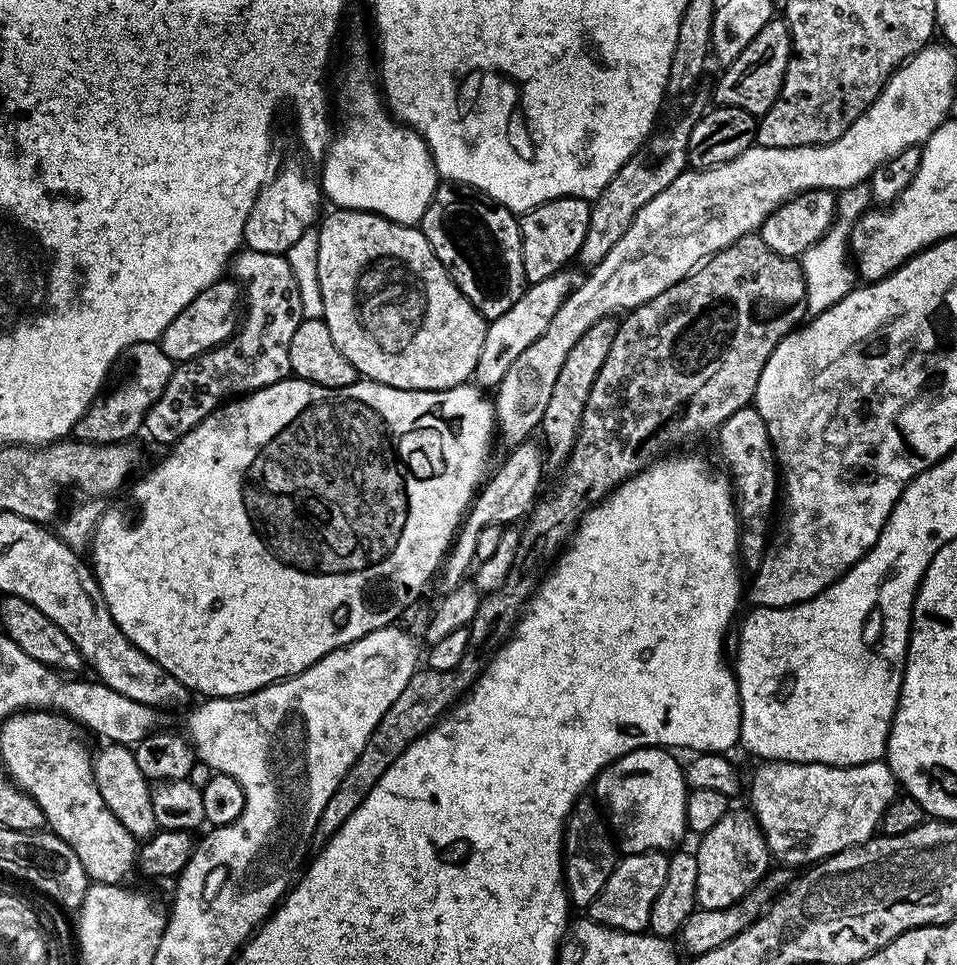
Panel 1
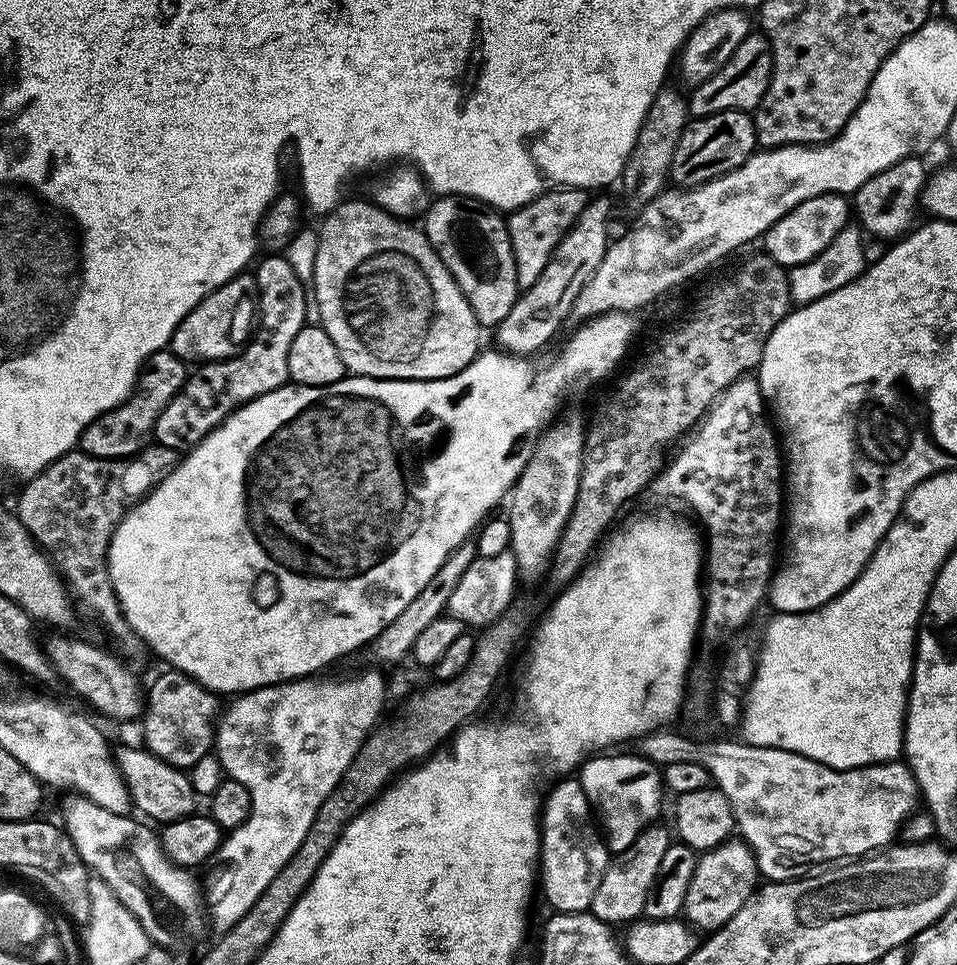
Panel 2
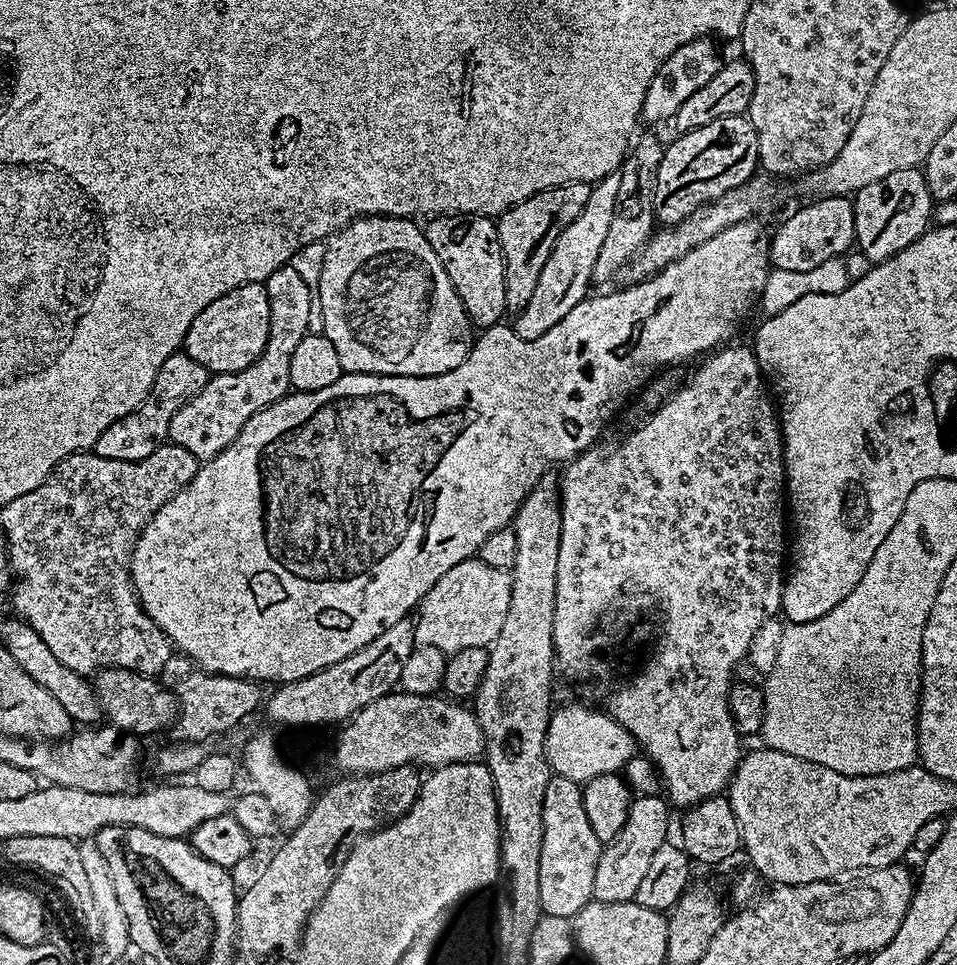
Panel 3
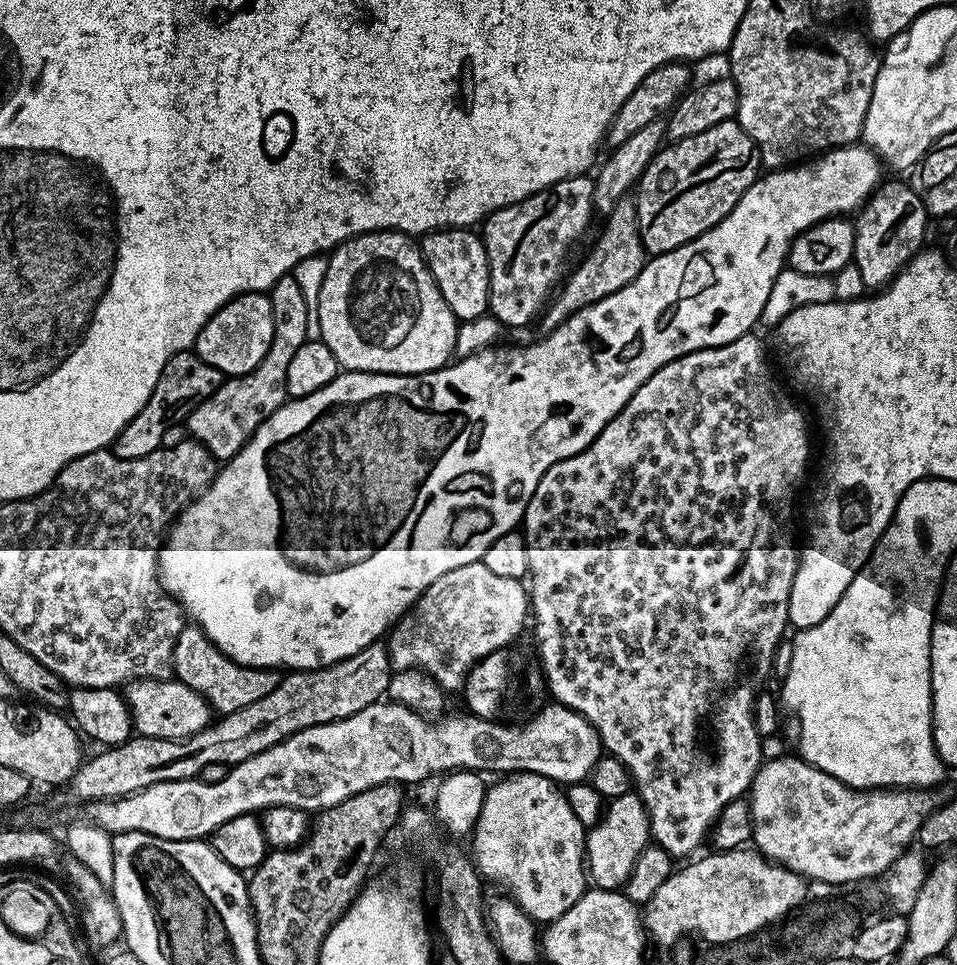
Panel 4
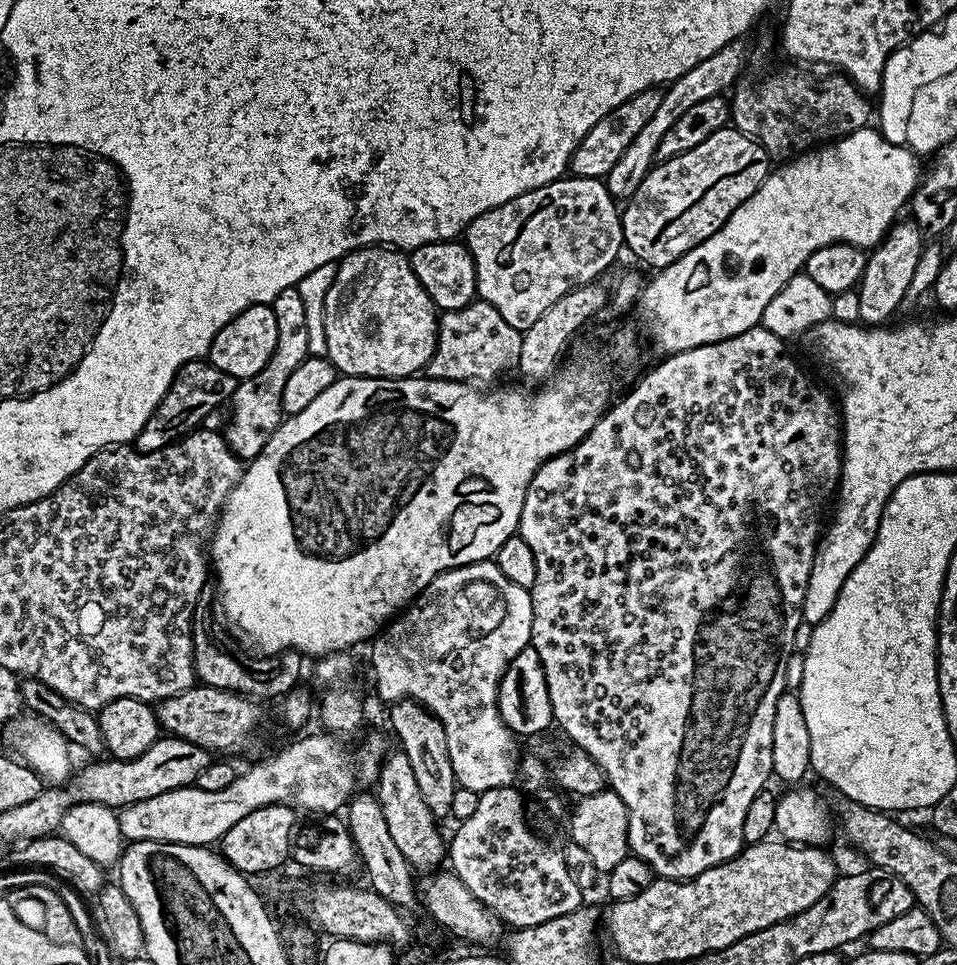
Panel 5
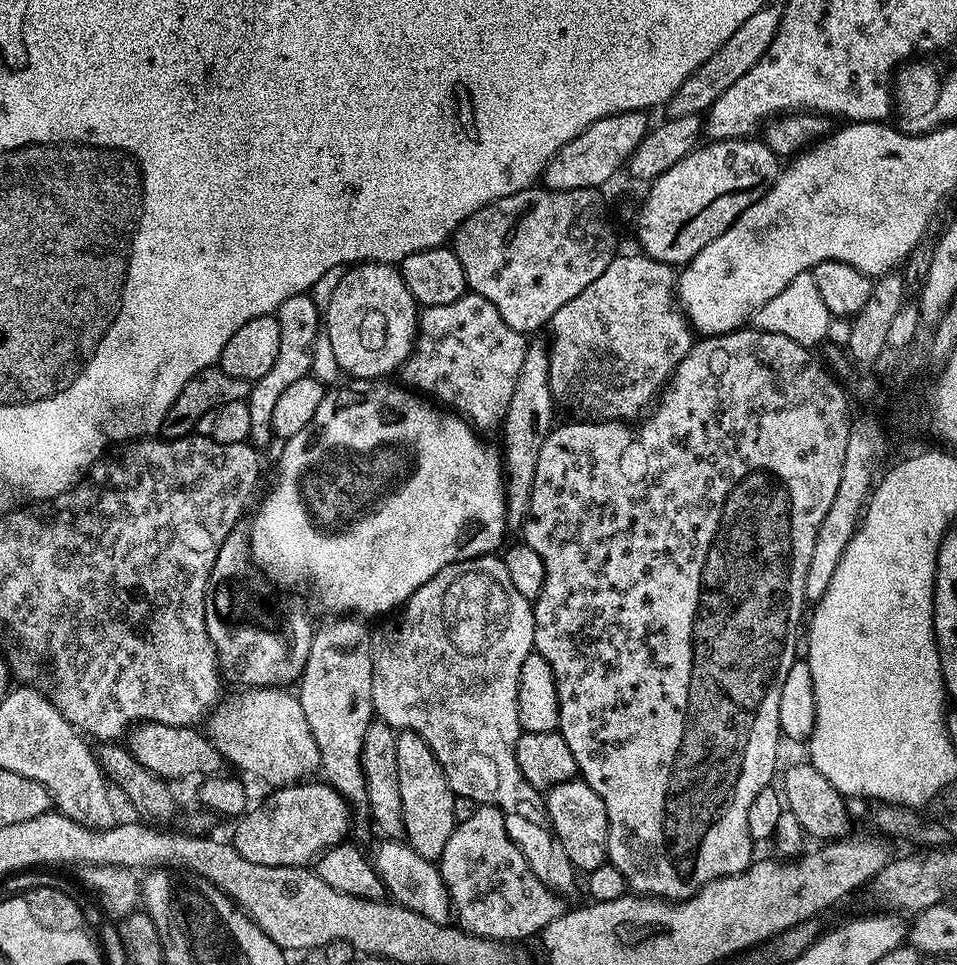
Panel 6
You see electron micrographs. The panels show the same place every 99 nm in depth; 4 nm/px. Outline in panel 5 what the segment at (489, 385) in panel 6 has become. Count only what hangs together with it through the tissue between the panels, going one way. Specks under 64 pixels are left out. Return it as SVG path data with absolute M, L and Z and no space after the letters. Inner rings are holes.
M479 298L471 304L462 306L458 310L449 312L441 311L436 326L436 345L434 354L428 360L427 375L433 380L463 380L465 382L480 382L476 380L496 380L503 372L508 372L517 367L522 354L523 332L510 326L494 306L490 306L485 300Z

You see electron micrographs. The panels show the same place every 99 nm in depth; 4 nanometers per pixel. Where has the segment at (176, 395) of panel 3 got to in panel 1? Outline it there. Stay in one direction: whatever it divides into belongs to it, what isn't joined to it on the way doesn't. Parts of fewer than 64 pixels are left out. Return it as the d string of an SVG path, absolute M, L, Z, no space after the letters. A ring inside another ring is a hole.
M155 340L134 342L116 361L110 379L100 390L100 395L78 418L74 429L75 439L87 444L120 444L123 440L131 440L144 427L144 419L154 402L166 390L166 382L170 382L170 374L174 361L166 358L166 350L162 350Z

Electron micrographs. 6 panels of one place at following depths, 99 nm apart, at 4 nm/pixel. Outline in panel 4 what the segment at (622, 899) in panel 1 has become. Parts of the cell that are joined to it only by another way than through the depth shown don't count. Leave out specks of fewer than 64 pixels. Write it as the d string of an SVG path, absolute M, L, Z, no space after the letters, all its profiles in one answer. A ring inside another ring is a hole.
M632 790L621 796L611 797L597 823L586 832L586 872L591 883L598 888L623 889L624 883L630 878L630 870L634 870L634 862L638 862L638 854L642 854L642 850L647 848L649 843L648 812L640 797Z

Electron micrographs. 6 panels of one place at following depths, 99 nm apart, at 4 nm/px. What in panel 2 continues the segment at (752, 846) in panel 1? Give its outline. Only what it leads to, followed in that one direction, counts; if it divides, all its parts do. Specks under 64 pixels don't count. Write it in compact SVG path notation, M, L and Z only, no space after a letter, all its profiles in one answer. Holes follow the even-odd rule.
M730 838L708 852L699 853L694 878L690 878L690 890L686 890L683 919L697 930L711 934L722 927L752 897L758 887L760 868L752 847L743 839Z

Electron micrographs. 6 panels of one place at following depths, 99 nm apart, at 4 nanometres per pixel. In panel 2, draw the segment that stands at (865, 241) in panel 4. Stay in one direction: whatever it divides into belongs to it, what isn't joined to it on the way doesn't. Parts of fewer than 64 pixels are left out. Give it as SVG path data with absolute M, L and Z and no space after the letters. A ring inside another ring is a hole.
M920 156L902 158L902 162L886 166L882 174L874 174L874 178L867 180L855 192L854 216L869 237L872 235L877 241L892 242L903 237L913 227L912 219L916 216L916 208L918 212L921 207L924 185L928 183L930 175L930 168L927 168L922 161Z

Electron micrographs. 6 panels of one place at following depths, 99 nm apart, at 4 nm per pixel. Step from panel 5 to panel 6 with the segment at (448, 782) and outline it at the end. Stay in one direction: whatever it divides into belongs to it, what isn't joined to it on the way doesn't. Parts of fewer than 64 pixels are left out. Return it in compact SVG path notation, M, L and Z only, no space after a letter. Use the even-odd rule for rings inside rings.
M396 733L398 746L398 794L402 794L402 812L404 814L404 836L406 842L419 856L439 861L442 850L446 850L446 842L450 842L450 834L454 834L458 817L454 814L456 796L448 785L446 774L434 758L430 746L418 734Z

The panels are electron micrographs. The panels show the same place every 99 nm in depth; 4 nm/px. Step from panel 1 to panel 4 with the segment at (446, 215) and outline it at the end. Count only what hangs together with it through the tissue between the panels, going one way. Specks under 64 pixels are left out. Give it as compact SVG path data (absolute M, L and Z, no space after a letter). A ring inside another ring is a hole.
M442 228L438 232L425 232L418 240L426 266L457 321L473 320L489 311L490 266L486 246L483 239L472 232L475 231L468 228Z

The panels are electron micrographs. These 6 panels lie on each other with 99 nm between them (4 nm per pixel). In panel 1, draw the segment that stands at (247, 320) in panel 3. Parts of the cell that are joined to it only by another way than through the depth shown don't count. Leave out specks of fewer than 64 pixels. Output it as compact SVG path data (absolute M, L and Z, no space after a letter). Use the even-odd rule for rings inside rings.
M232 278L215 280L209 288L196 295L194 302L190 302L190 306L186 306L186 310L182 310L182 314L178 314L178 318L174 318L166 330L162 330L159 346L166 350L166 358L174 362L200 356L232 339L241 316L242 289L239 283Z

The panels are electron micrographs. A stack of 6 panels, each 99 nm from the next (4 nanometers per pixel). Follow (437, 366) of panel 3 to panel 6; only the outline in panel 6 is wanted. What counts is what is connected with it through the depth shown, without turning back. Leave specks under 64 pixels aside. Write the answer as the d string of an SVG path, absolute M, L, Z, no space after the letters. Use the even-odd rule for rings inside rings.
M379 260L345 270L322 316L341 373L357 380L375 380L387 377L387 372L395 373L412 352L417 323L418 305L399 267Z

